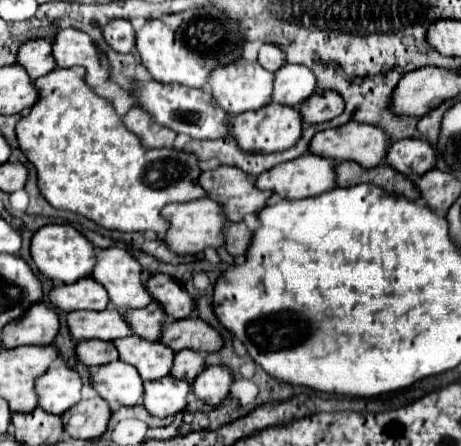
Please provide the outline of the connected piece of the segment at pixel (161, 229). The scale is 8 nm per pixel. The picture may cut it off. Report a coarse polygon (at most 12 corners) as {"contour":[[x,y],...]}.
{"contour":[[81,66],[35,80],[17,142],[45,200],[165,234],[199,160],[147,150]]}

